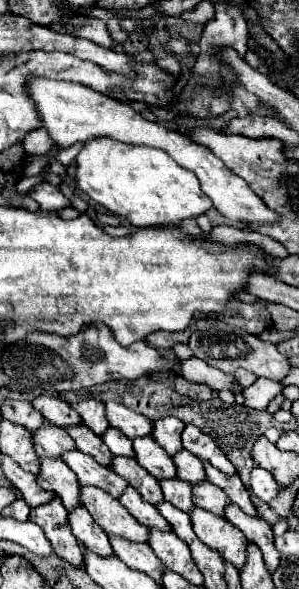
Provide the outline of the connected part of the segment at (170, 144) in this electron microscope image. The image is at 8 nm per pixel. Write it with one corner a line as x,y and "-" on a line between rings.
33,77
27,83
27,93
35,105
35,111
43,123
43,127
47,129
51,141
65,149
71,147
75,143
83,143
91,137
99,137
99,135
107,135
125,143
135,143
135,145
149,145
149,147
157,147
167,151
175,163
179,163
181,167
193,171
199,181
201,181
201,189
203,193
213,201
213,207
225,215
231,221
255,221
255,223
273,223
279,217
249,189
249,185
233,175
233,171
229,167
225,167
225,163
219,161
219,157
215,157
207,147
185,139
185,135
165,129
163,125
155,123
155,121
147,121
143,119
129,103
113,99
109,95
103,95
87,85
81,83
73,83
73,81
57,81
57,79
49,79
49,77

